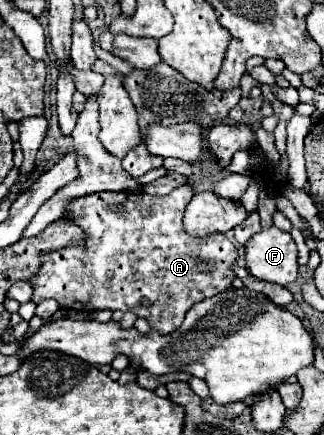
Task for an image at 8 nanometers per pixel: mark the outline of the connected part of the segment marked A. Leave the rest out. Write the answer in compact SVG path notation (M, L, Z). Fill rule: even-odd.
M180 185L180 187L176 187L176 189L174 189L170 195L166 195L166 197L152 197L152 195L146 195L146 193L114 193L114 191L100 191L100 193L90 193L90 195L84 195L84 197L72 199L72 201L66 205L62 217L72 219L72 221L82 229L82 233L84 233L84 245L80 247L78 243L70 243L70 245L66 245L66 247L60 249L60 251L50 251L50 253L46 253L46 257L42 259L40 271L28 279L28 283L34 287L32 301L34 301L34 303L40 303L40 301L44 301L44 299L56 299L62 309L78 309L78 311L86 311L86 313L96 311L96 309L136 311L138 317L146 317L146 319L152 323L152 327L156 327L156 329L162 331L162 333L168 333L168 331L178 329L180 323L182 323L182 319L184 319L184 315L186 315L186 311L188 311L194 303L200 303L200 301L204 301L206 297L214 297L214 295L218 295L218 293L222 293L222 291L226 291L226 289L232 287L234 275L232 275L230 265L232 265L232 263L236 261L236 257L238 257L236 245L234 245L232 241L228 241L226 235L214 233L210 239L196 239L196 237L192 237L192 235L188 235L188 233L184 231L184 227L182 227L182 213L184 213L188 201L192 199L192 195L194 195L194 193L190 191L188 185ZM142 299L148 299L150 305L148 305L148 307L142 307Z

